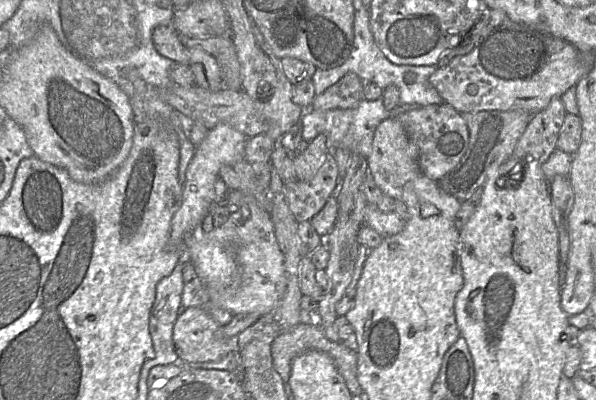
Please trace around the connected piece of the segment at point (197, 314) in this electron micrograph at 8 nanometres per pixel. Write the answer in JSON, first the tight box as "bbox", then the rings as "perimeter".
{"bbox":[173,308,238,364],"perimeter":[[[187,308],[177,317],[173,328],[173,343],[179,361],[187,364],[216,362],[230,352],[238,353],[237,337],[227,339],[221,336],[221,326],[203,309]]]}

